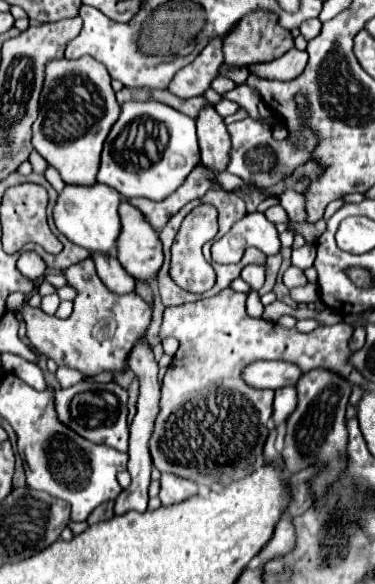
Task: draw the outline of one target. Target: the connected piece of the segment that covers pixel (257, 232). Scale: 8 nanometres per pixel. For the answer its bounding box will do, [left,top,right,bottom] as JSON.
[212,211,280,263]

